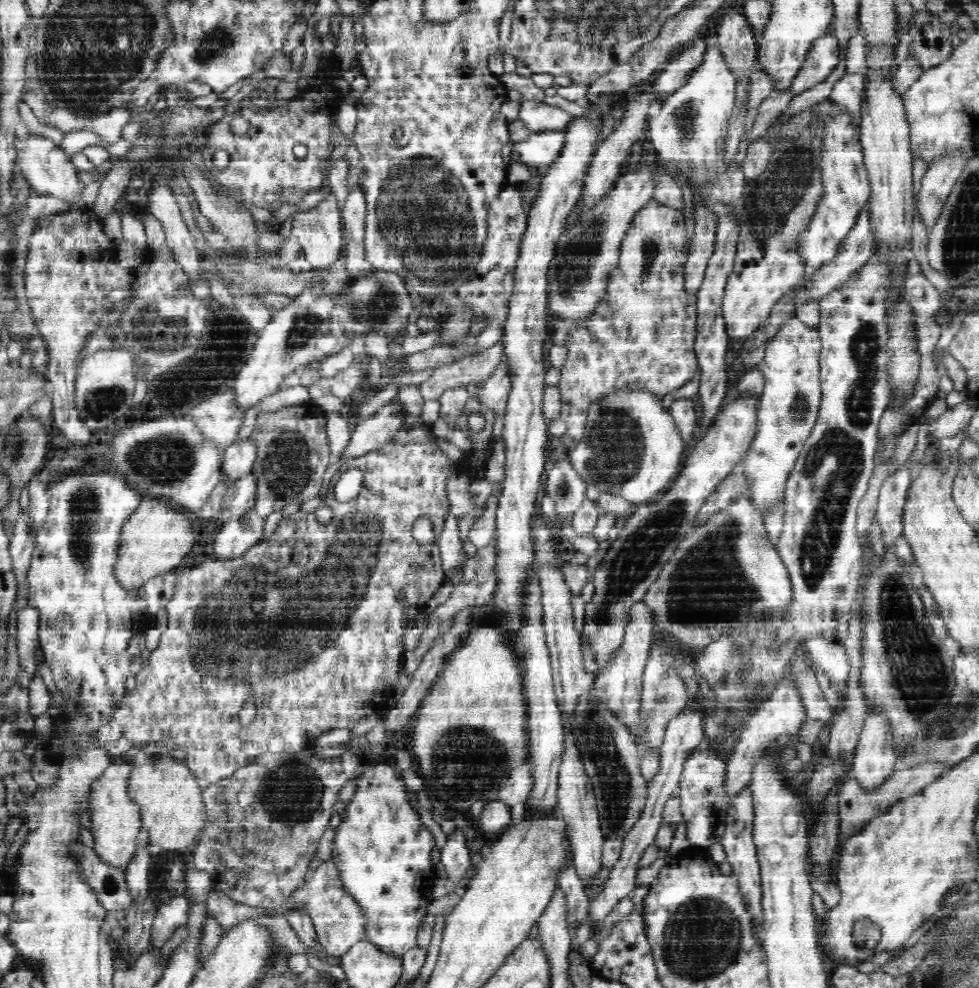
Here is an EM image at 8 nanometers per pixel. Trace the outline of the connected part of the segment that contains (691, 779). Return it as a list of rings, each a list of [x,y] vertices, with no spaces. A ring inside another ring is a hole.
[[[694,750],[692,756],[684,763],[677,795],[680,797],[686,840],[690,848],[709,848],[722,842],[727,827],[728,806],[736,794],[729,794],[727,788],[727,761],[712,750]]]

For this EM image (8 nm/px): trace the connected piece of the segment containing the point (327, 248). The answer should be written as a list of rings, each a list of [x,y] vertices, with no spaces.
[[[331,192],[329,197],[305,213],[298,213],[292,221],[292,236],[298,237],[303,254],[312,268],[328,268],[341,257],[340,250],[345,246],[343,226],[341,224],[341,209],[337,199]]]

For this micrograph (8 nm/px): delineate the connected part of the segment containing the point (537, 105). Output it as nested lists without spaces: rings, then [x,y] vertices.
[[[523,99],[519,108],[519,118],[533,133],[566,129],[575,117],[570,112],[558,108],[558,106]]]

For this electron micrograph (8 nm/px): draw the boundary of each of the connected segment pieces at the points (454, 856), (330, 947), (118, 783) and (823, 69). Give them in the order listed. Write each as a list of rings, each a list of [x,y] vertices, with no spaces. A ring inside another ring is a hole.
[[[460,830],[450,834],[445,846],[441,849],[440,864],[444,866],[445,879],[450,882],[460,882],[470,870],[470,855],[464,843],[464,835]]]
[[[331,860],[323,862],[312,872],[312,877],[307,877],[306,882],[297,888],[289,903],[283,907],[288,910],[288,907],[296,907],[303,903],[308,907],[317,939],[327,954],[340,958],[340,955],[350,949],[350,946],[366,940],[363,935],[363,914],[360,914],[360,908],[350,900],[350,897],[342,892],[342,887],[338,884],[338,872],[335,872]]]
[[[115,760],[108,768],[102,770],[98,778],[94,778],[86,790],[86,812],[90,814],[92,827],[92,844],[94,844],[94,855],[102,863],[116,867],[125,868],[134,858],[136,849],[136,836],[140,832],[138,808],[135,808],[130,797],[126,796],[126,780],[130,774],[129,763]]]
[[[830,32],[814,41],[813,49],[808,53],[805,64],[794,78],[789,92],[795,97],[813,89],[825,80],[831,70],[834,70],[836,62],[838,62],[838,41]]]

